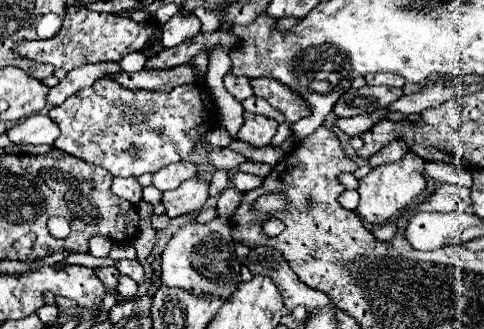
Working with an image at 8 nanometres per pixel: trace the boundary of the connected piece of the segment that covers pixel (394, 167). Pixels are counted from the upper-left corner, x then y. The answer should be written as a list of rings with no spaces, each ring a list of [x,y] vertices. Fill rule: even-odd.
[[[406,152],[404,158],[372,168],[368,176],[360,180],[360,186],[358,186],[360,202],[358,202],[356,212],[362,218],[366,218],[370,224],[384,224],[392,216],[402,212],[406,206],[410,206],[412,200],[416,200],[424,188],[426,188],[424,160],[420,156],[414,156],[412,152]]]

